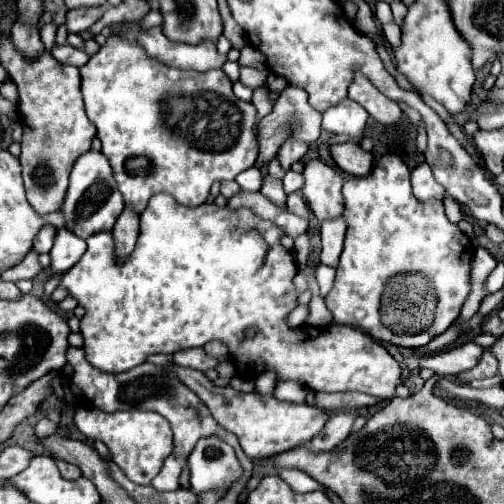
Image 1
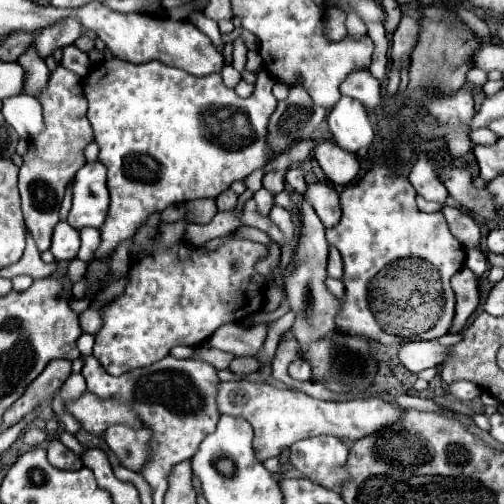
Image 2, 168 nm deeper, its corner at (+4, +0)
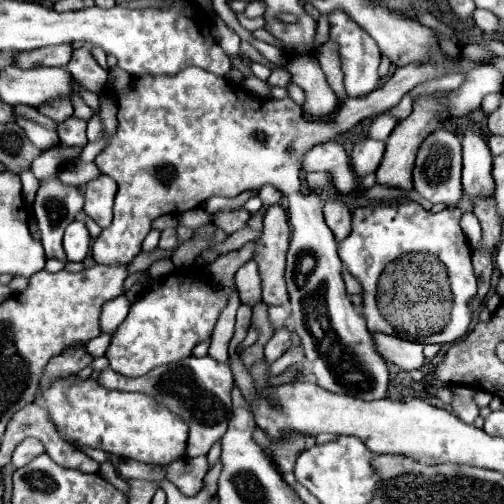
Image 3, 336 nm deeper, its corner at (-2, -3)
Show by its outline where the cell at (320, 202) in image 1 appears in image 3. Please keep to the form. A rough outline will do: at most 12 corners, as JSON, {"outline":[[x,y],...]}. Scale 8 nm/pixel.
{"outline":[[326,202],[324,222],[338,242],[350,234],[352,216],[342,202]]}

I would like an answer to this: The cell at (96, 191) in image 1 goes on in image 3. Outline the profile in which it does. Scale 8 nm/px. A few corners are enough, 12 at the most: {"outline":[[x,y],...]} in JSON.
{"outline":[[104,174],[86,184],[84,212],[100,228],[112,222],[116,182]]}

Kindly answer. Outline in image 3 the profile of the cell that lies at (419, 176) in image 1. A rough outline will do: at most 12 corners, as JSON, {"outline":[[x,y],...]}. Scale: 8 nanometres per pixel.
{"outline":[[438,128],[418,150],[414,190],[432,204],[462,196],[462,144]]}

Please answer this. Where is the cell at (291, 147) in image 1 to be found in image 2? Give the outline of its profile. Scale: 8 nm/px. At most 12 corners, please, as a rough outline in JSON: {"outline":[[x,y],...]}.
{"outline":[[284,171],[264,175],[264,187],[274,195],[284,189]]}

